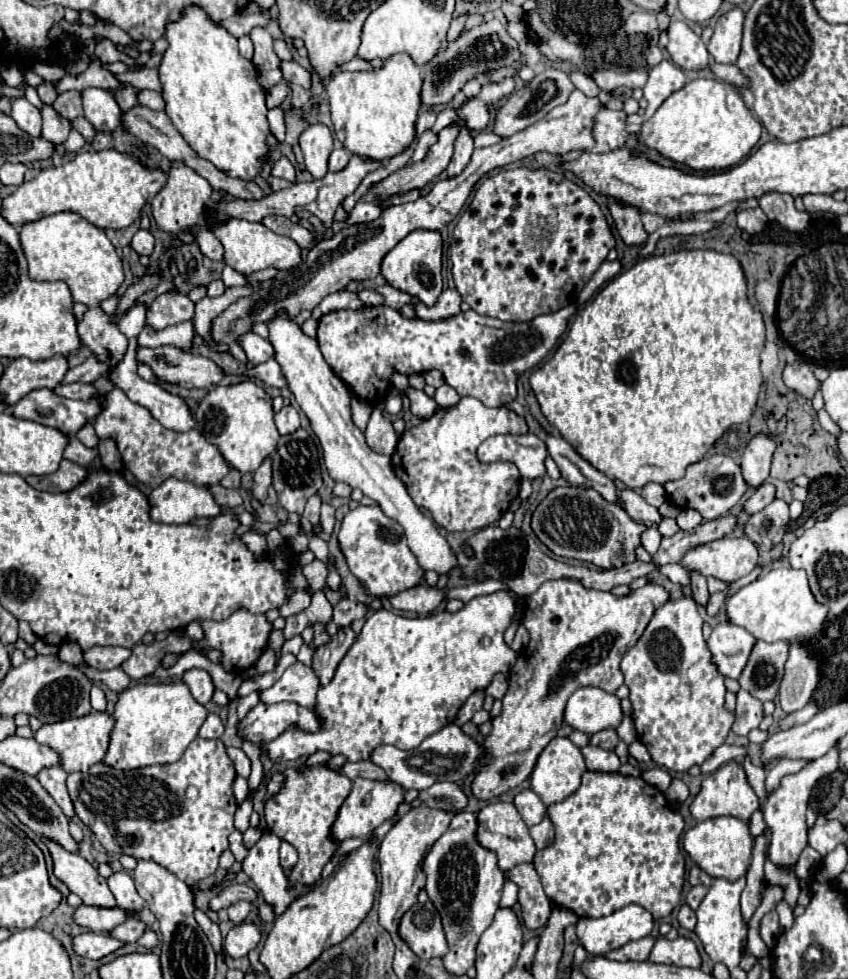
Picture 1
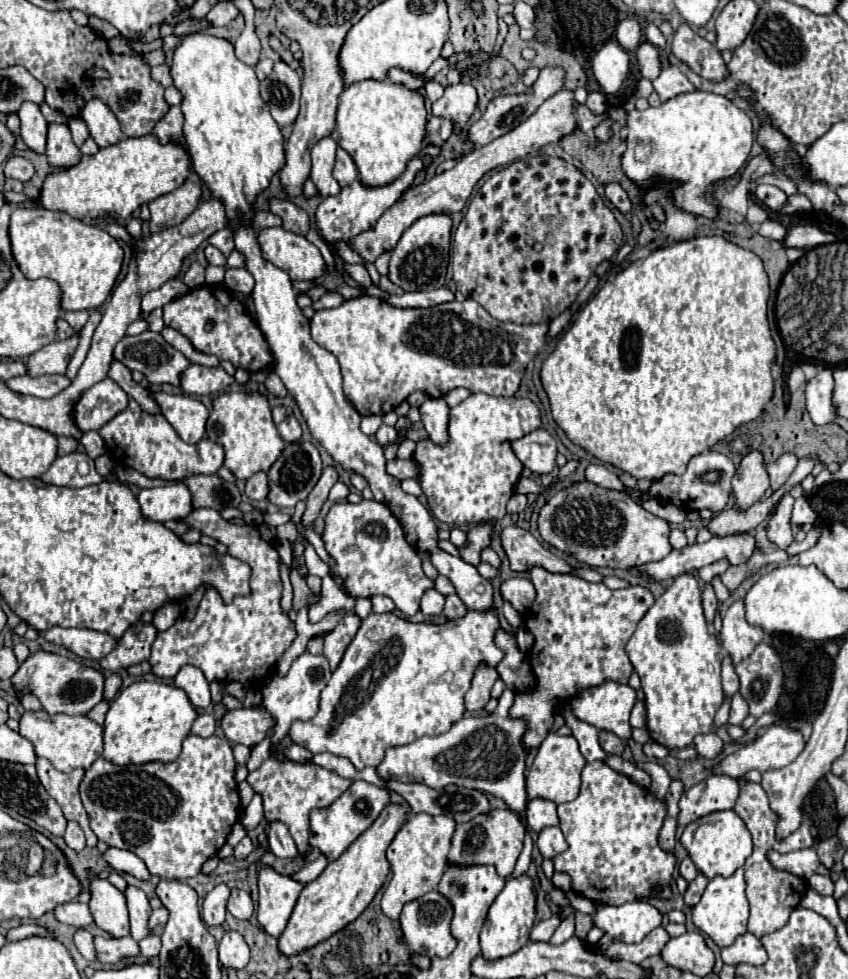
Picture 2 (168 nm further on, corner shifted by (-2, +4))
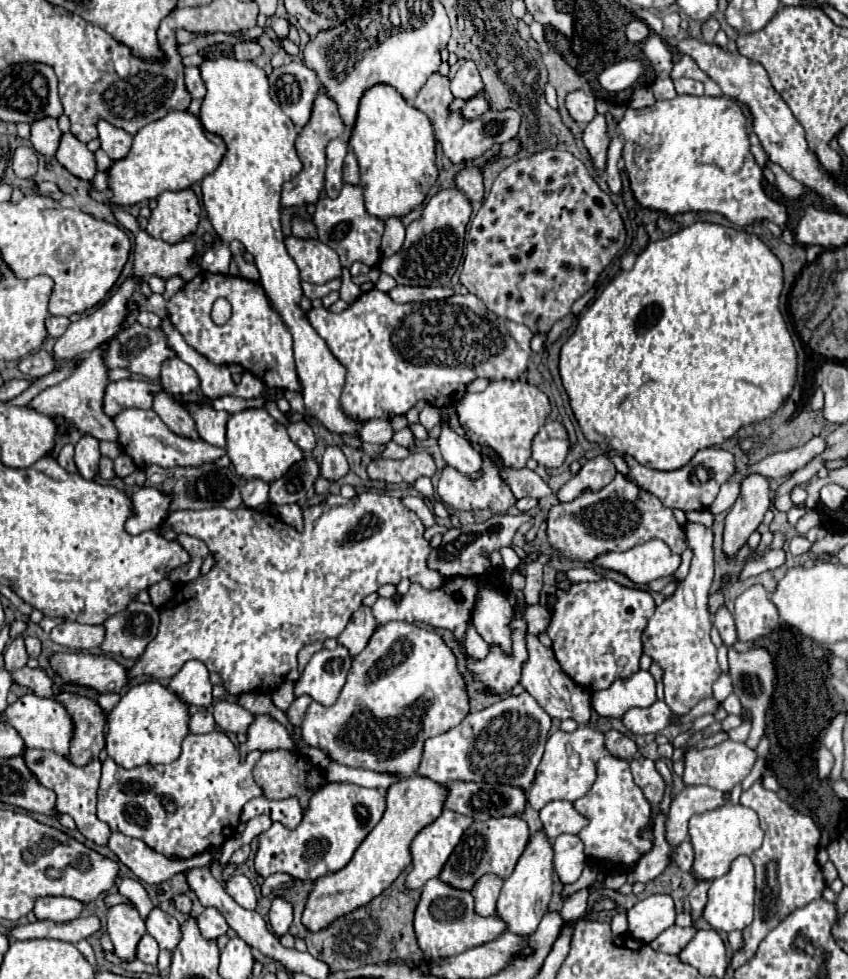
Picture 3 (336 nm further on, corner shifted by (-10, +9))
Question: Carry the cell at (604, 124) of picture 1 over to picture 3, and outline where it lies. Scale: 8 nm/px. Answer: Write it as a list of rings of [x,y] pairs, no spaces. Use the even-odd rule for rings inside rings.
[[[582,89],[572,91],[566,95],[566,109],[570,113],[570,117],[576,123],[588,123],[594,119],[596,115],[596,107],[594,107],[594,95],[586,93]]]

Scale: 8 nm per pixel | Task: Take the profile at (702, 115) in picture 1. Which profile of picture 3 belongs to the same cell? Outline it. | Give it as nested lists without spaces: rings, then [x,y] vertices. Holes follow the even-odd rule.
[[[678,95],[670,101],[656,101],[644,109],[626,109],[620,121],[620,131],[626,139],[622,159],[630,179],[634,199],[652,211],[664,211],[668,215],[688,211],[714,211],[728,217],[732,223],[746,227],[756,219],[774,221],[784,225],[788,215],[786,207],[772,201],[762,189],[762,169],[750,153],[750,141],[746,133],[746,117],[738,103],[730,97],[690,97]]]

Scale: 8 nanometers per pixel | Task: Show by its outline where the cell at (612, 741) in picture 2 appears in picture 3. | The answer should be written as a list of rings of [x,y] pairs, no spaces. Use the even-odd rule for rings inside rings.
[[[610,729],[606,733],[606,749],[608,749],[610,755],[614,755],[618,759],[624,759],[624,761],[630,761],[630,759],[634,759],[638,755],[636,743],[630,737],[616,731],[616,729]]]

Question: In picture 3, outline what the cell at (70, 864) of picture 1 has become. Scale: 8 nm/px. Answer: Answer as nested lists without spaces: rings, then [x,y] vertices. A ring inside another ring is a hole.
[[[116,905],[108,911],[108,935],[114,943],[114,953],[122,961],[136,959],[136,947],[146,935],[144,921],[132,905]]]

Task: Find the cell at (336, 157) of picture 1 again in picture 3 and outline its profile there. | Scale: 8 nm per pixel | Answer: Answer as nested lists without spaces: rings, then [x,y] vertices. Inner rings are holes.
[[[350,149],[344,161],[344,183],[348,185],[360,185],[360,173],[358,173],[358,161],[354,157],[354,151]]]

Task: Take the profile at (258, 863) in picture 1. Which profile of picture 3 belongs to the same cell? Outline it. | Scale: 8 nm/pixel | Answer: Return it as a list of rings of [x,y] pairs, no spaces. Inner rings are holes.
[[[274,899],[270,909],[270,925],[278,937],[288,933],[292,925],[292,905],[284,899]]]

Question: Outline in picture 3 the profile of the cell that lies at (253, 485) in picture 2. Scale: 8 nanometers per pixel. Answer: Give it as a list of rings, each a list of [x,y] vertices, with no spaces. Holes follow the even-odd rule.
[[[260,479],[248,481],[240,493],[242,493],[242,503],[250,509],[256,509],[256,507],[268,503],[268,483],[264,483]]]

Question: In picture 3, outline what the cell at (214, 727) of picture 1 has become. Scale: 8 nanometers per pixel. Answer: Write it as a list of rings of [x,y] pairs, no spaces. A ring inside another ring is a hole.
[[[198,711],[190,717],[190,733],[212,733],[216,729],[214,725],[214,717],[210,711]]]

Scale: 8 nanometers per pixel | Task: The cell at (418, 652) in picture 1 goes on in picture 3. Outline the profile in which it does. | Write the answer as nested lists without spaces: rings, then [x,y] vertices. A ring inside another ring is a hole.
[[[390,621],[386,625],[380,625],[374,633],[374,637],[370,639],[370,645],[354,657],[354,665],[348,673],[348,683],[344,685],[338,701],[330,707],[324,707],[320,703],[312,703],[306,711],[306,717],[302,721],[302,739],[306,745],[310,747],[318,747],[322,749],[332,761],[336,763],[342,763],[342,765],[348,765],[348,767],[354,767],[354,769],[368,769],[368,771],[376,771],[376,773],[390,773],[390,775],[398,775],[398,777],[412,777],[416,775],[418,771],[418,765],[422,761],[422,751],[424,751],[424,741],[434,737],[434,735],[440,735],[440,733],[446,733],[450,731],[452,727],[456,727],[464,717],[468,715],[468,695],[464,691],[464,679],[458,675],[458,669],[456,669],[456,657],[452,655],[452,651],[444,645],[442,637],[436,635],[434,631],[428,631],[428,629],[422,629],[422,627],[416,627],[416,625],[410,625],[406,621]]]

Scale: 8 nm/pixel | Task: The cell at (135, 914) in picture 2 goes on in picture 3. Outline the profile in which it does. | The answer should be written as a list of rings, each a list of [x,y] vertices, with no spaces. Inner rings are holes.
[[[158,907],[152,909],[152,913],[150,913],[148,921],[146,921],[146,929],[158,941],[160,949],[166,949],[166,951],[174,951],[176,945],[182,939],[180,923],[172,915],[160,911]]]

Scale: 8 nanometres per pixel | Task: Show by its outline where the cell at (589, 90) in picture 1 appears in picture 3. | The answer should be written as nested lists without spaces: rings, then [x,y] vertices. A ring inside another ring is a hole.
[[[596,115],[586,127],[584,127],[584,133],[582,133],[582,141],[584,141],[584,147],[588,149],[592,161],[594,161],[594,167],[596,167],[596,173],[602,177],[604,169],[606,169],[606,149],[610,145],[610,135],[606,131],[606,121],[604,121],[604,115]]]

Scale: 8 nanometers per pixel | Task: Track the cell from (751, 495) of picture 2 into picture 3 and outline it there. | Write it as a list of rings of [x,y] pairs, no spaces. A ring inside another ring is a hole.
[[[748,475],[742,481],[742,491],[738,501],[726,515],[722,551],[728,559],[734,559],[736,553],[746,545],[748,537],[762,523],[768,507],[770,507],[768,479],[762,475]]]

